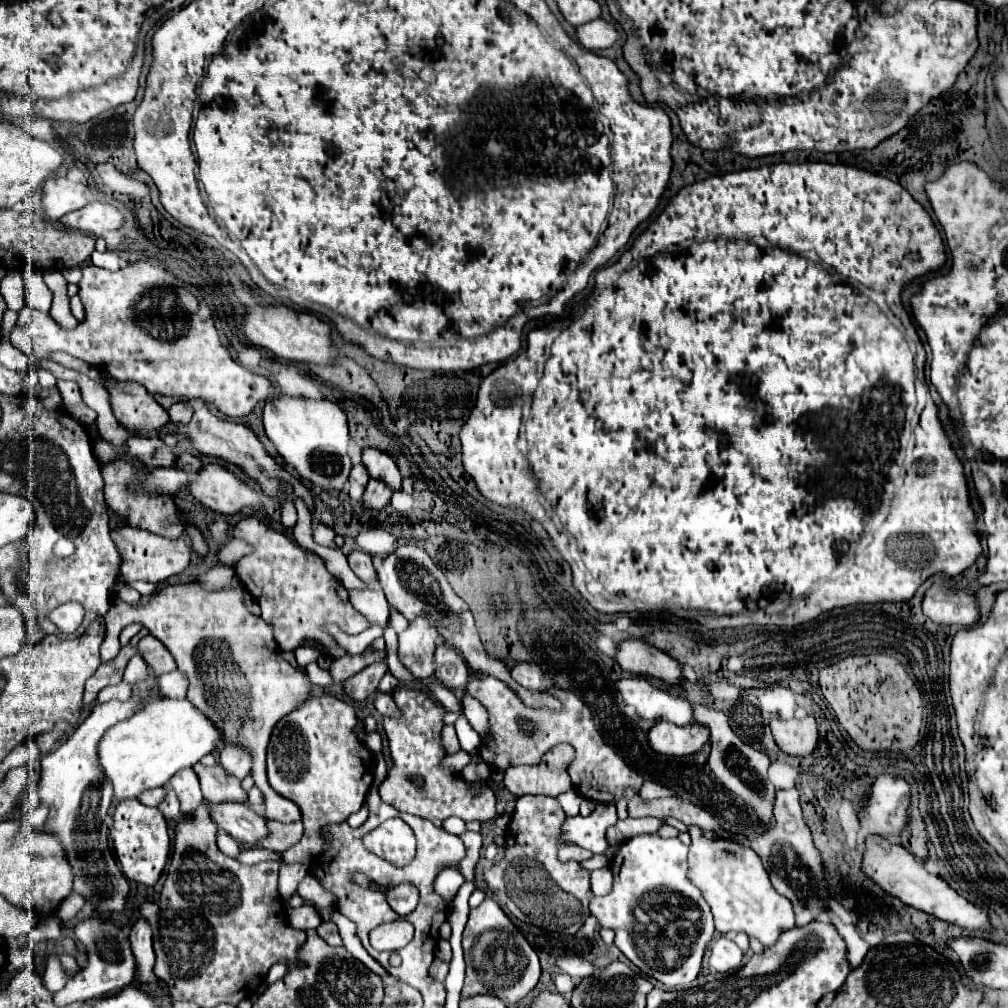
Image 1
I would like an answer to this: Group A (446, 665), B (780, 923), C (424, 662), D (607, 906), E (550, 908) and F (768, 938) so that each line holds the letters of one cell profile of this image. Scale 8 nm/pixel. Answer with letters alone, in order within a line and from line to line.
A
B F
C
D
E

